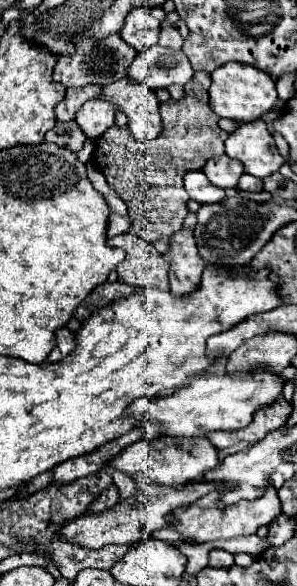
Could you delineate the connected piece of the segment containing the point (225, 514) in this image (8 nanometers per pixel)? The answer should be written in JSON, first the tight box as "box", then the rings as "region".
{"box":[167,490,281,544],"region":[[[221,490],[211,491],[197,501],[178,508],[167,516],[169,528],[183,534],[187,540],[193,540],[195,544],[211,542],[219,538],[239,538],[239,536],[251,536],[257,532],[259,526],[269,526],[275,516],[281,514],[281,504],[275,490],[267,490],[267,494],[253,502],[239,502],[235,506],[227,506],[219,500]]]}

